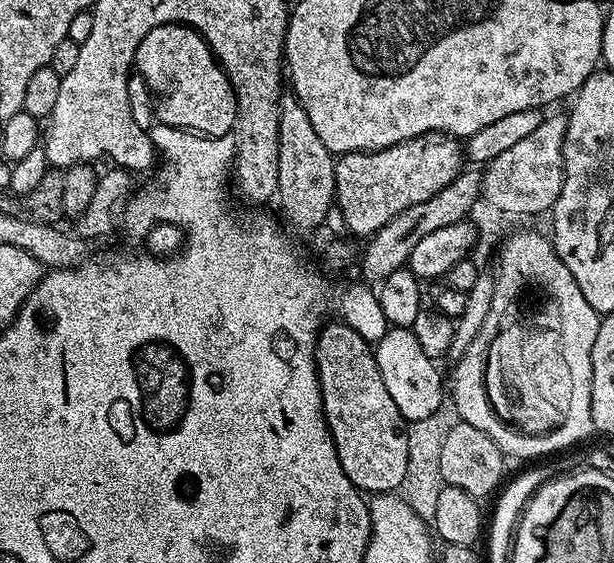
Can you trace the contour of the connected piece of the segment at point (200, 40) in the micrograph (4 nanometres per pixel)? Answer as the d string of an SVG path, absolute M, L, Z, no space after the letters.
M160 25L147 35L133 56L135 73L157 93L157 118L163 125L203 137L227 137L237 123L237 94L205 38L192 25Z

